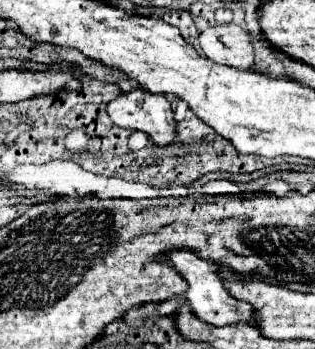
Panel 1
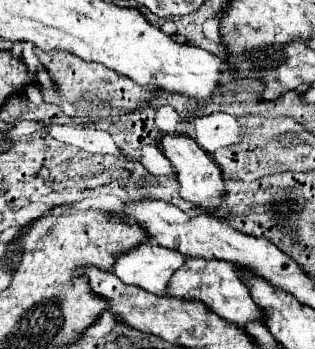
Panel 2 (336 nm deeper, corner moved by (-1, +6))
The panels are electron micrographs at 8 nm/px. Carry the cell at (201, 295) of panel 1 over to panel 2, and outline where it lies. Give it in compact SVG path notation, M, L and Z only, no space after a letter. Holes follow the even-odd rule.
M144 241L136 249L116 253L112 273L126 285L138 285L154 295L166 295L166 285L182 263L182 253Z

